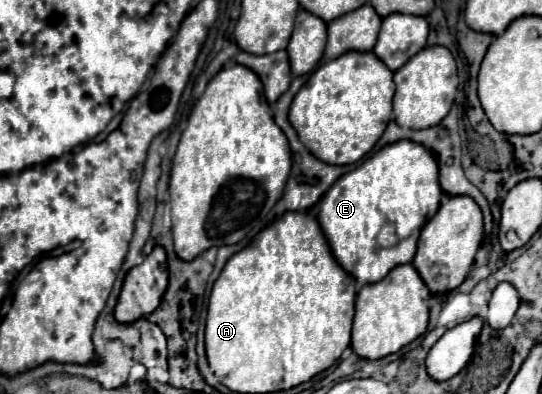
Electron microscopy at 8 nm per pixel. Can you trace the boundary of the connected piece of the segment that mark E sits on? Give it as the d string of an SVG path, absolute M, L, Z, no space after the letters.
M409 139L395 141L381 147L371 157L367 157L359 167L343 175L319 201L319 223L335 253L335 259L343 269L347 269L359 283L381 281L395 265L409 263L415 257L417 241L423 225L437 213L441 203L439 167L433 153Z

